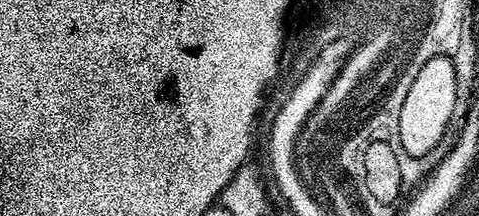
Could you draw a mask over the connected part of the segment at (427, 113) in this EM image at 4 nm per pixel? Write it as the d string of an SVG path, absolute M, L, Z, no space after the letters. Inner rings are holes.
M440 56L429 60L417 72L417 80L409 88L409 96L405 96L405 105L401 107L401 146L404 153L411 153L419 158L422 154L431 154L444 140L446 126L457 114L457 84L455 63L450 57Z

